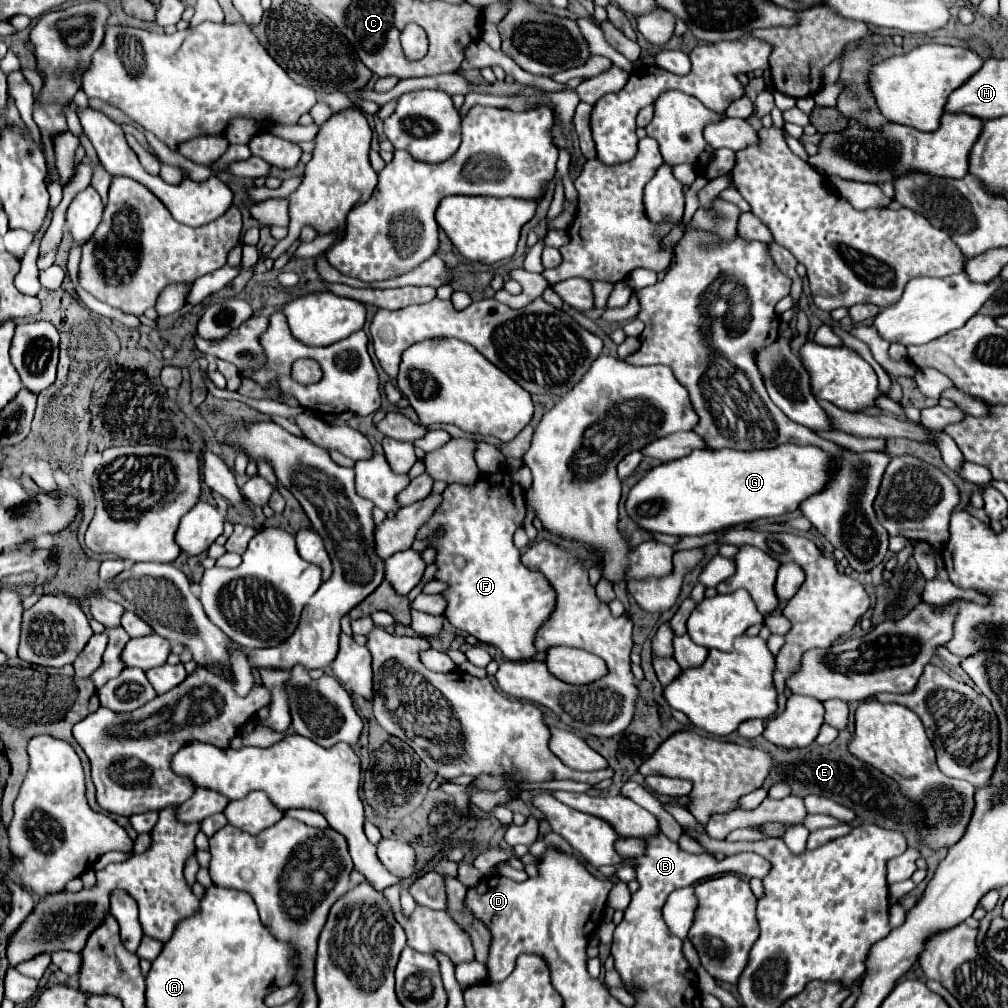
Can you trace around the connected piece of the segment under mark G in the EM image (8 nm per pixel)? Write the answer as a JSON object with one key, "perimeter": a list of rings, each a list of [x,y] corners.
{"perimeter":[[[779,445],[767,451],[733,451],[733,449],[697,449],[681,459],[661,463],[647,471],[627,495],[627,515],[645,531],[667,535],[707,535],[733,525],[751,523],[761,517],[777,517],[795,511],[799,501],[821,491],[829,479],[831,457],[815,445]]]}

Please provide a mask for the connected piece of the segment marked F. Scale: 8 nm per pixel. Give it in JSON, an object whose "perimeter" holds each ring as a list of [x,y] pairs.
{"perimeter":[[[513,471],[497,472],[492,475],[481,474],[477,483],[463,485],[451,483],[441,495],[441,505],[435,509],[433,517],[417,531],[419,541],[427,541],[429,547],[437,551],[435,565],[437,573],[435,579],[447,583],[449,587],[441,593],[447,601],[445,617],[453,627],[459,631],[467,631],[469,635],[477,637],[479,643],[489,643],[499,647],[507,659],[529,659],[535,653],[533,637],[539,629],[541,621],[549,617],[553,611],[555,595],[549,589],[549,583],[541,573],[527,569],[521,559],[519,551],[513,545],[513,533],[523,527],[527,509],[525,509],[525,491],[513,481]]]}

